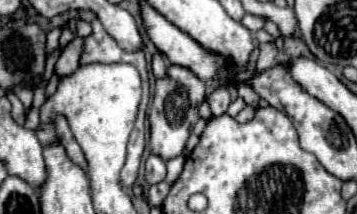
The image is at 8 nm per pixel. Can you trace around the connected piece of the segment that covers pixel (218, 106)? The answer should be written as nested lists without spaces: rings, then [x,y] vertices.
[[[223,83],[219,89],[215,89],[215,91],[207,97],[207,103],[209,103],[209,107],[211,107],[213,117],[223,115],[223,113],[227,111],[229,103],[231,103],[231,95],[229,95],[229,91],[227,91],[227,83]]]

